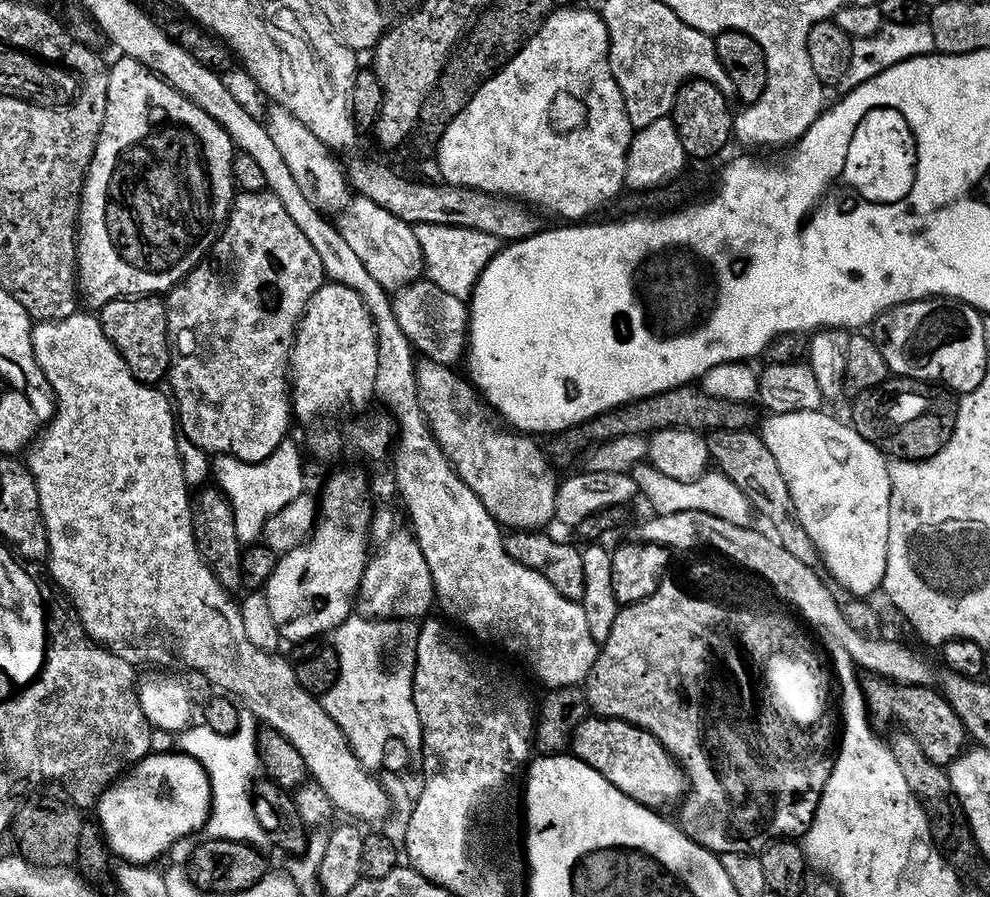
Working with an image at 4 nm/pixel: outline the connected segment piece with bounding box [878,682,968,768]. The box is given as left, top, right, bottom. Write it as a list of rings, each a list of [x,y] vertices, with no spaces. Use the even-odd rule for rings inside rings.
[[[881,683],[880,702],[882,713],[894,712],[903,722],[903,727],[915,734],[927,756],[935,765],[946,768],[962,752],[964,742],[968,740],[967,730],[961,719],[950,706],[947,699],[931,687],[897,687],[892,689],[889,683]]]

